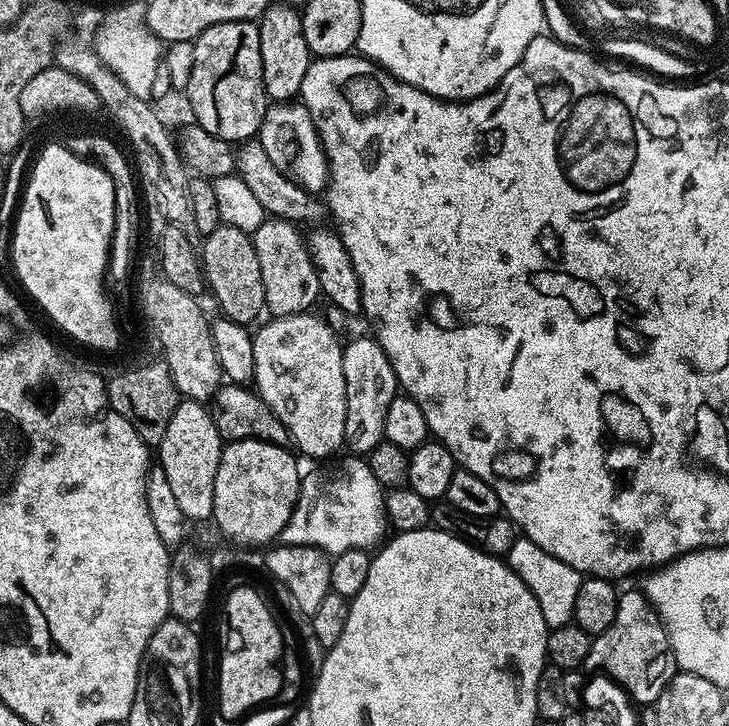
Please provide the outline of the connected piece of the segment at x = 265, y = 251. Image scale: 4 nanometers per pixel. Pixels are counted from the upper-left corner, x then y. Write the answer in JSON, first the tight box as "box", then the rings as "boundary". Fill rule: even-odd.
{"box":[251,218,322,317],"boundary":[[[265,218],[262,226],[251,233],[254,250],[258,254],[258,266],[262,266],[262,286],[264,287],[264,306],[273,317],[293,316],[307,312],[312,303],[321,299],[322,293],[316,263],[312,260],[306,243],[306,236],[291,220]]]}

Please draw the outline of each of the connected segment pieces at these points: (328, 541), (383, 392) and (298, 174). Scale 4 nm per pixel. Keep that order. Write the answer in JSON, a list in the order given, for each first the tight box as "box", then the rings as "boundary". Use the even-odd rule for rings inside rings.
[{"box":[279,459,386,554],"boundary":[[[337,459],[316,466],[313,472],[303,473],[298,502],[290,514],[290,522],[280,531],[279,543],[309,544],[329,554],[355,548],[371,549],[371,544],[386,529],[386,492],[378,478],[374,478],[374,470],[370,470],[367,459],[348,459],[352,460]]]},{"box":[342,335,398,454],"boundary":[[[371,335],[360,336],[343,345],[342,378],[346,378],[346,434],[344,442],[352,454],[367,454],[384,439],[386,410],[398,394],[394,366]]]},{"box":[258,102,330,194],"boundary":[[[276,102],[269,107],[258,133],[262,150],[270,157],[270,162],[278,166],[309,194],[320,194],[327,189],[330,181],[330,167],[323,142],[314,124],[310,110],[303,102]]]}]

